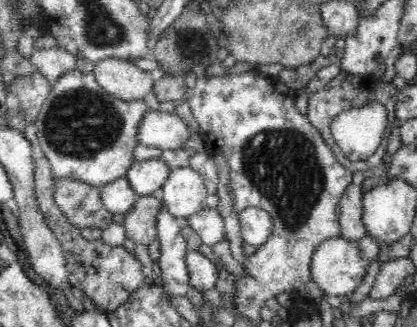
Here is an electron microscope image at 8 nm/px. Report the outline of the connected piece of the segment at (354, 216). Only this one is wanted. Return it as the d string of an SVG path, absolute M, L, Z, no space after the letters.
M350 183L339 201L339 237L348 241L360 241L366 234L362 221L363 193L361 187Z

